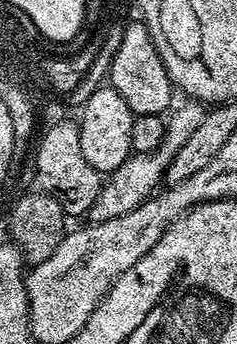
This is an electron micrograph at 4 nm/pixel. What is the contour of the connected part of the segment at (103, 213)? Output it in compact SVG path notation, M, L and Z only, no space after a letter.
M187 99L184 102L179 110L176 108L166 118L167 133L154 153L136 153L128 157L125 163L121 163L121 167L106 174L103 189L97 195L97 203L93 203L89 214L92 222L108 221L133 211L164 184L167 168L173 155L177 155L181 143L185 143L185 139L189 139L189 135L193 135L193 131L197 131L197 127L201 127L201 119L205 112L204 106L194 99Z

